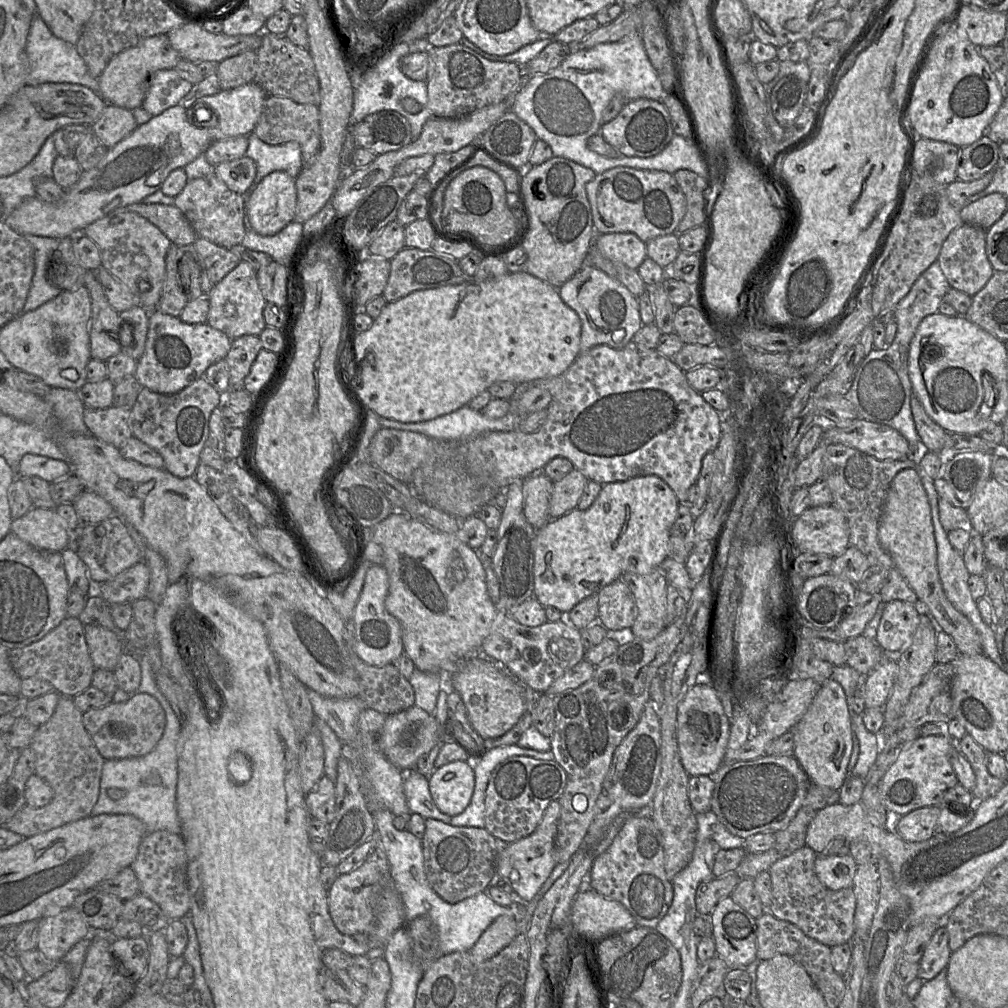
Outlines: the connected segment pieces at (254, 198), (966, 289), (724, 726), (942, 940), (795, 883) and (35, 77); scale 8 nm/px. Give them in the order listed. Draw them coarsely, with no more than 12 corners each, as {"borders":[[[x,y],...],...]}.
{"borders":[[[265,176],[247,200],[251,227],[273,236],[294,221],[296,178]],[[962,223],[937,261],[949,285],[969,296],[994,273],[986,230]],[[708,674],[678,705],[677,744],[689,776],[713,776],[730,736]],[[947,928],[934,932],[919,961],[924,981],[947,968],[951,954]],[[804,846],[770,866],[769,912],[834,947],[854,937],[852,887]],[[34,15],[26,85],[72,83],[99,93],[75,45]]]}

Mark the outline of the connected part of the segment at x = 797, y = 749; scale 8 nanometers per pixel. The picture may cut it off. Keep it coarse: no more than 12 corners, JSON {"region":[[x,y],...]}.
{"region":[[830,678],[792,729],[810,781],[838,790],[849,774],[852,724]]}

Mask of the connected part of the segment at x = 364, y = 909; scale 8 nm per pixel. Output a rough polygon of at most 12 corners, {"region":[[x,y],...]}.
{"region":[[377,846],[338,876],[328,909],[342,934],[373,932],[373,901],[391,881]]}

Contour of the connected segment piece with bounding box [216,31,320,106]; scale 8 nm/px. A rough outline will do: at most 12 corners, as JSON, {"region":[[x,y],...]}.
{"region":[[263,31],[259,48],[218,62],[220,90],[257,84],[318,106],[310,53]]}

